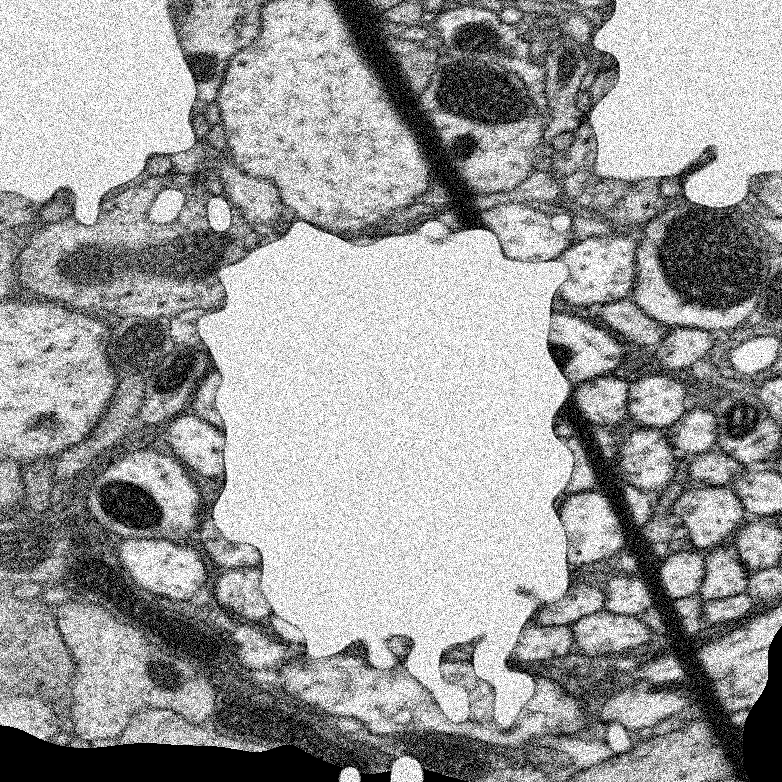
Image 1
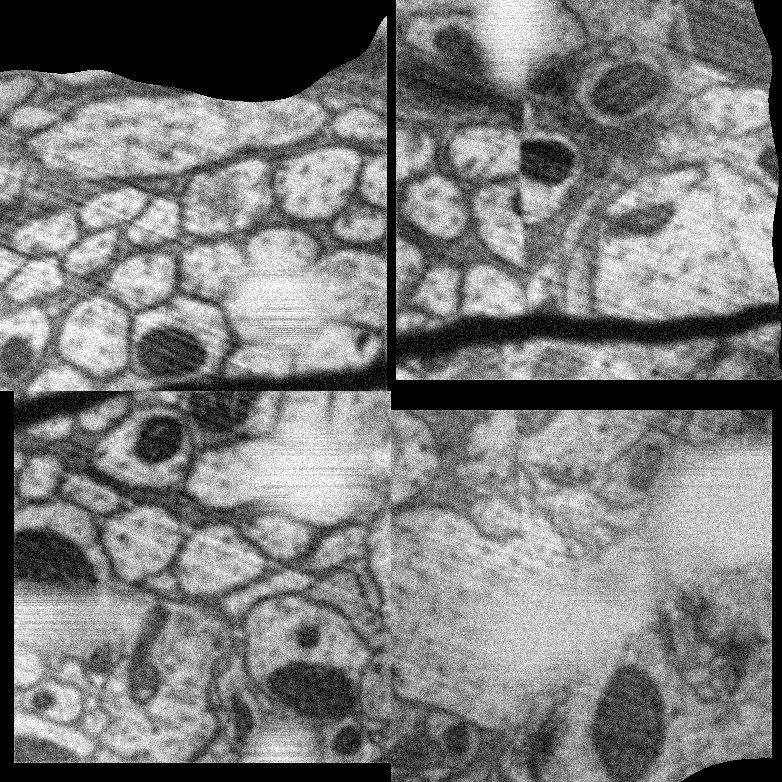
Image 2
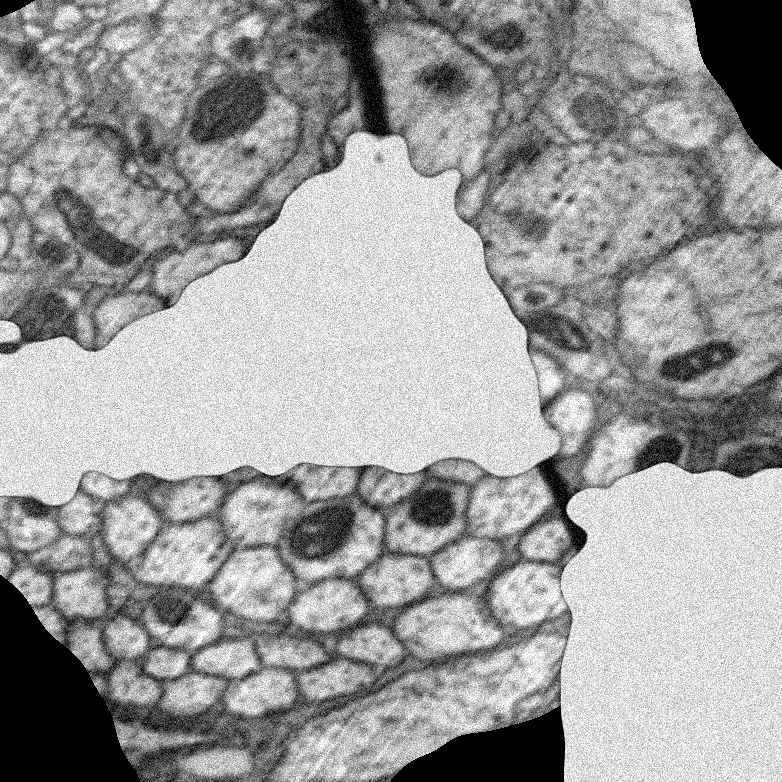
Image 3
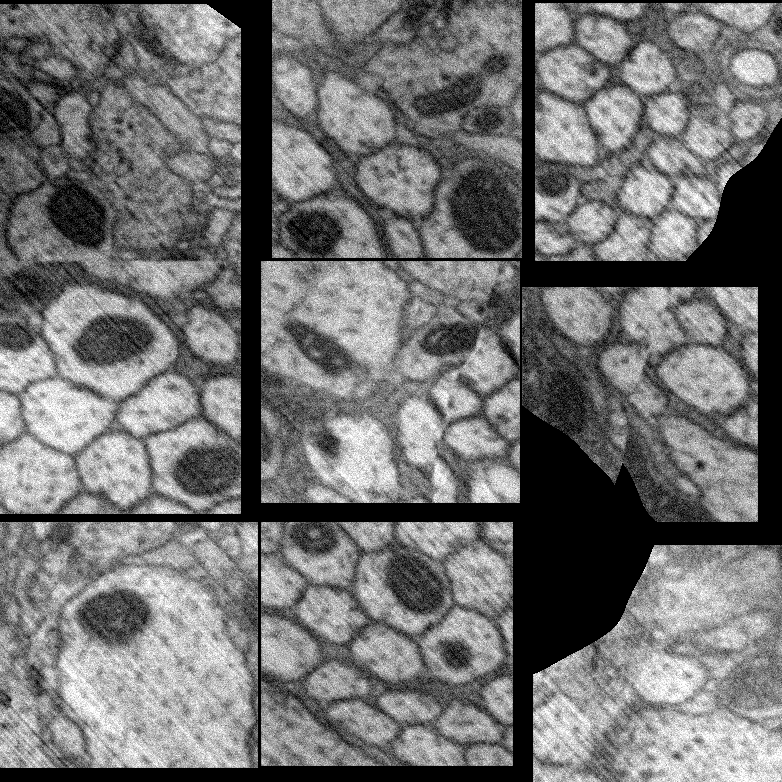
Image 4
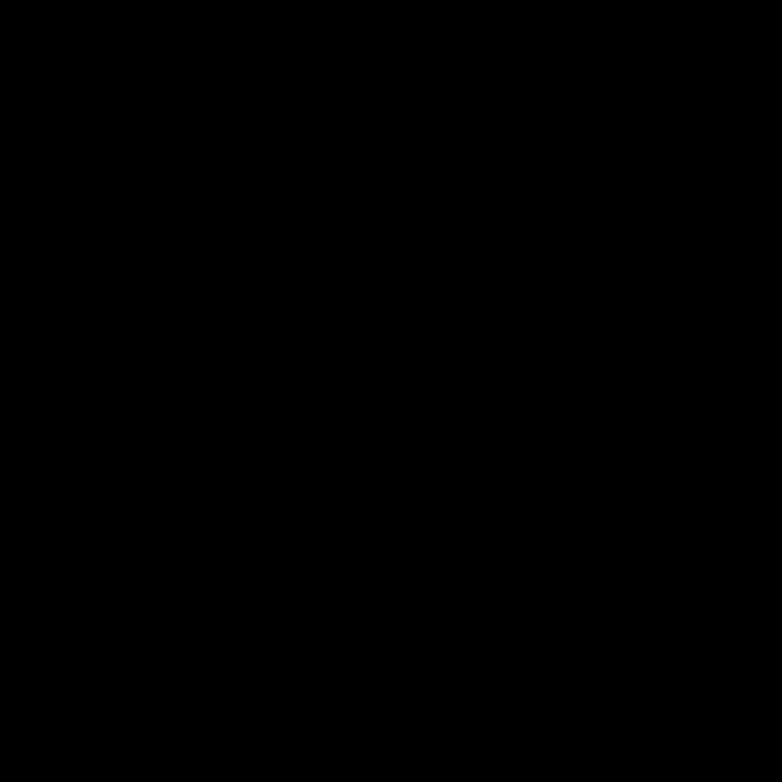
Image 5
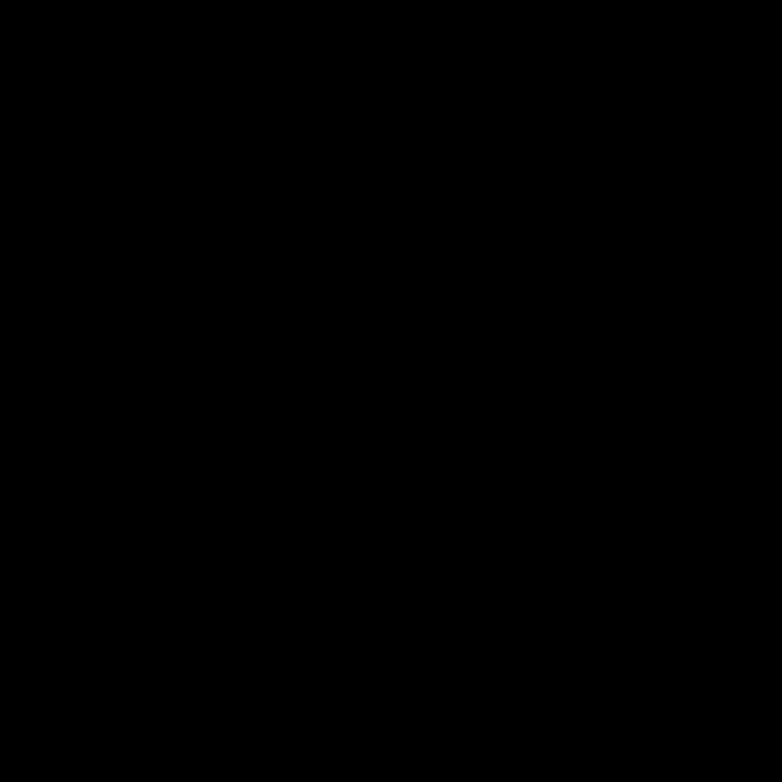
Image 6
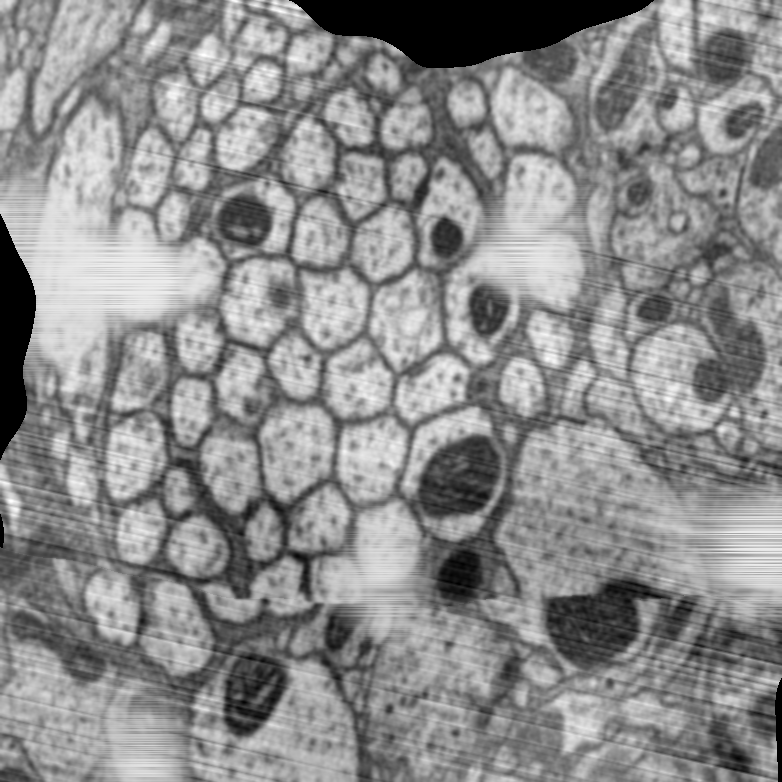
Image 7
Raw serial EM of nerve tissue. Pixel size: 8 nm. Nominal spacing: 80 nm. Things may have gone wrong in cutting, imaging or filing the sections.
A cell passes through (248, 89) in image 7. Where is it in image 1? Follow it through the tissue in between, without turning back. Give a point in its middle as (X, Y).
(681, 575)

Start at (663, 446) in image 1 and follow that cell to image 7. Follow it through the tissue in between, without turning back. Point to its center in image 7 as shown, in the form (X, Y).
(348, 116)

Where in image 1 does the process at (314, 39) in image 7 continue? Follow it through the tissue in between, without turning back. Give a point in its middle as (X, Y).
(711, 514)

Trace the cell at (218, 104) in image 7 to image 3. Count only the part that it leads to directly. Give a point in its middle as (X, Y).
(158, 664)

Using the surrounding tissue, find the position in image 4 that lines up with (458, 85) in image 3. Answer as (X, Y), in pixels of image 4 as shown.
(103, 614)

